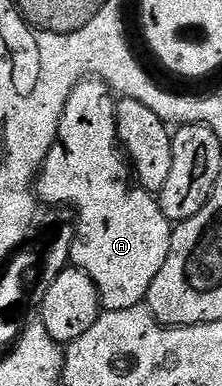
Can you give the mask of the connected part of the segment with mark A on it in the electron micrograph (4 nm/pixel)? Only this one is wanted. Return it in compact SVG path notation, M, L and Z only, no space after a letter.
M99 78L81 82L71 92L59 124L57 142L49 149L47 160L35 183L35 193L46 207L72 207L76 211L77 235L74 238L72 265L94 281L106 311L126 310L142 305L148 299L151 283L167 261L173 226L163 216L161 203L131 181L131 170L117 141L117 102L114 91Z

